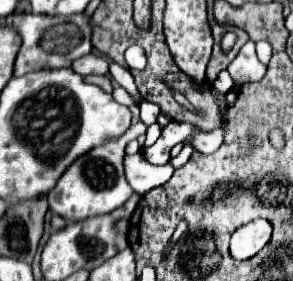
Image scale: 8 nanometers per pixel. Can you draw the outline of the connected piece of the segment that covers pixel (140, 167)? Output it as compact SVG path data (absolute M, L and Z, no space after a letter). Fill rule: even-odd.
M136 153L136 155L124 157L124 171L130 187L138 195L144 195L154 187L164 185L172 177L174 167L170 161L166 165L152 165L140 153Z

